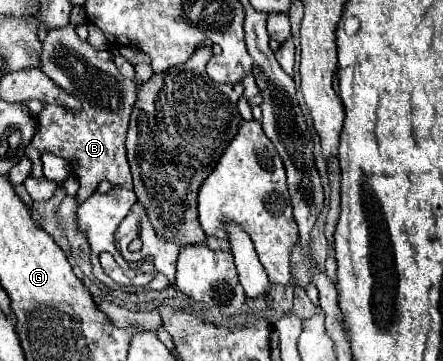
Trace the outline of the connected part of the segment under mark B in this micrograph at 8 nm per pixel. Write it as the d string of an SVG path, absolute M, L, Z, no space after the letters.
M73 25L47 33L43 51L39 55L39 71L43 71L69 95L75 95L83 103L83 109L73 112L61 106L45 104L43 110L35 115L35 133L25 151L27 159L33 165L31 175L37 179L43 177L41 155L47 151L71 165L81 185L76 195L79 203L87 201L101 181L109 181L115 187L131 189L125 133L131 107L137 99L137 85L119 75L107 49L95 49L93 45L89 45L89 41L79 39Z

